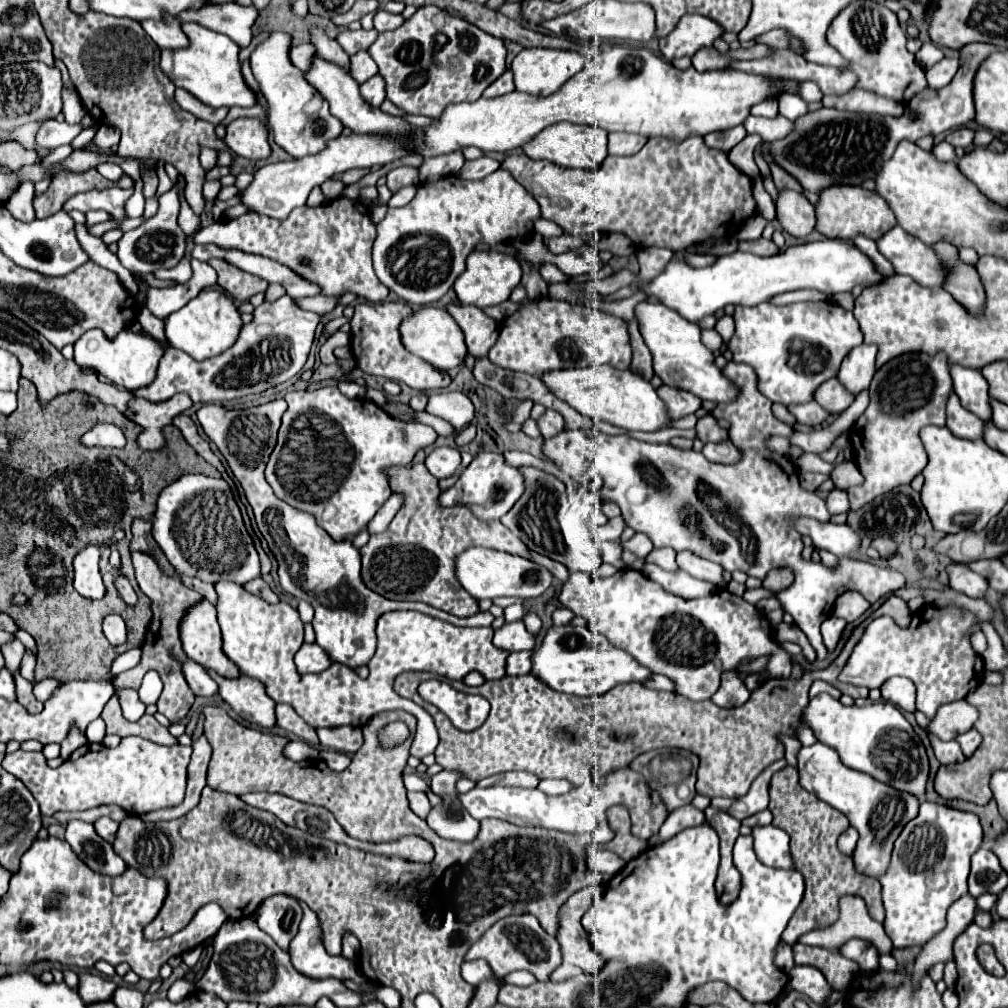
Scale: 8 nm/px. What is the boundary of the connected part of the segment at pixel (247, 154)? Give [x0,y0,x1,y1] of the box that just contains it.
[226,118,270,160]

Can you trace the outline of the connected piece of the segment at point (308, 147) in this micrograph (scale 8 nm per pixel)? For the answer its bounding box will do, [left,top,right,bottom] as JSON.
[250,32,342,158]

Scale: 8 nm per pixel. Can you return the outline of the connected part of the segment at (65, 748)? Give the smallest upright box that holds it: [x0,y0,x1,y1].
[62,724,88,758]

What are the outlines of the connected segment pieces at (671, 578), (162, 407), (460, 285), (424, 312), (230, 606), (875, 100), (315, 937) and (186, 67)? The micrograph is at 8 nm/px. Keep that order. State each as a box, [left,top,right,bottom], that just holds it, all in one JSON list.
[[642,564,716,598],[126,394,192,452],[454,250,522,308],[400,306,468,370],[214,582,508,758],[822,90,904,116],[290,906,366,984],[160,22,256,108]]

